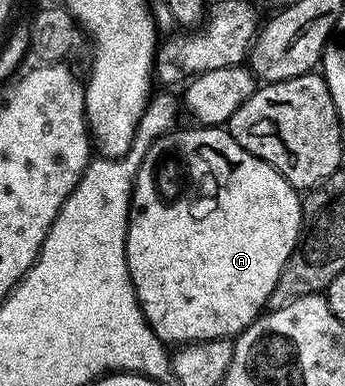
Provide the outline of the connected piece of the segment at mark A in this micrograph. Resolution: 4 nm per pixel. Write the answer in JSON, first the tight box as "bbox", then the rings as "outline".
{"bbox":[126,125,302,344],"outline":[[[203,125],[201,128],[190,128],[190,138],[178,138],[178,146],[182,146],[182,154],[186,154],[186,162],[190,162],[190,178],[194,178],[194,186],[190,191],[173,200],[167,200],[163,195],[154,192],[154,182],[150,182],[150,156],[144,156],[144,160],[138,169],[138,175],[134,181],[134,190],[130,193],[130,223],[128,224],[128,236],[126,237],[126,259],[128,260],[128,272],[134,285],[134,291],[138,297],[138,306],[144,312],[147,324],[156,332],[161,342],[167,344],[185,344],[187,342],[203,342],[204,340],[216,340],[217,338],[233,339],[241,334],[248,324],[258,319],[258,315],[267,309],[272,292],[280,280],[280,272],[292,256],[294,245],[298,243],[298,233],[302,230],[302,198],[299,191],[294,189],[276,168],[272,168],[264,160],[252,156],[231,136],[226,128]]]}

